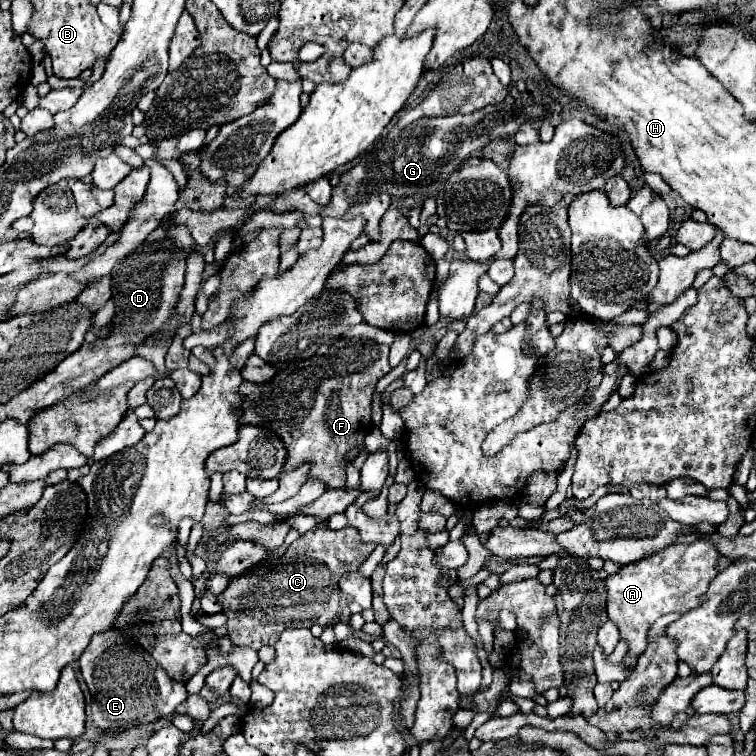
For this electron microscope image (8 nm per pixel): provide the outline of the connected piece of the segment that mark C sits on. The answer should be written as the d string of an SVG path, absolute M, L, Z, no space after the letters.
M344 526L342 530L330 530L330 528L314 528L306 532L302 538L292 542L288 550L282 554L282 558L274 558L268 554L266 560L260 564L252 566L248 572L230 578L228 588L232 586L232 598L220 596L222 602L222 614L226 614L228 622L228 632L226 636L230 638L232 644L246 644L252 648L260 648L264 644L274 644L278 636L288 630L288 628L310 628L312 624L320 626L330 626L340 612L338 604L338 580L342 578L344 572L357 571L360 564L368 558L368 554L374 550L374 544L364 544L360 540L360 534L356 534L356 528Z

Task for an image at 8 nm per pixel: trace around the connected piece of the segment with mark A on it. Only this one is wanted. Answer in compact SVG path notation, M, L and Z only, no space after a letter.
M698 540L696 544L674 544L646 560L622 566L620 572L606 578L608 618L616 622L620 636L628 640L632 654L642 654L646 650L648 628L660 616L672 612L684 614L700 606L700 598L718 574L720 558L720 552L712 548L710 540Z

